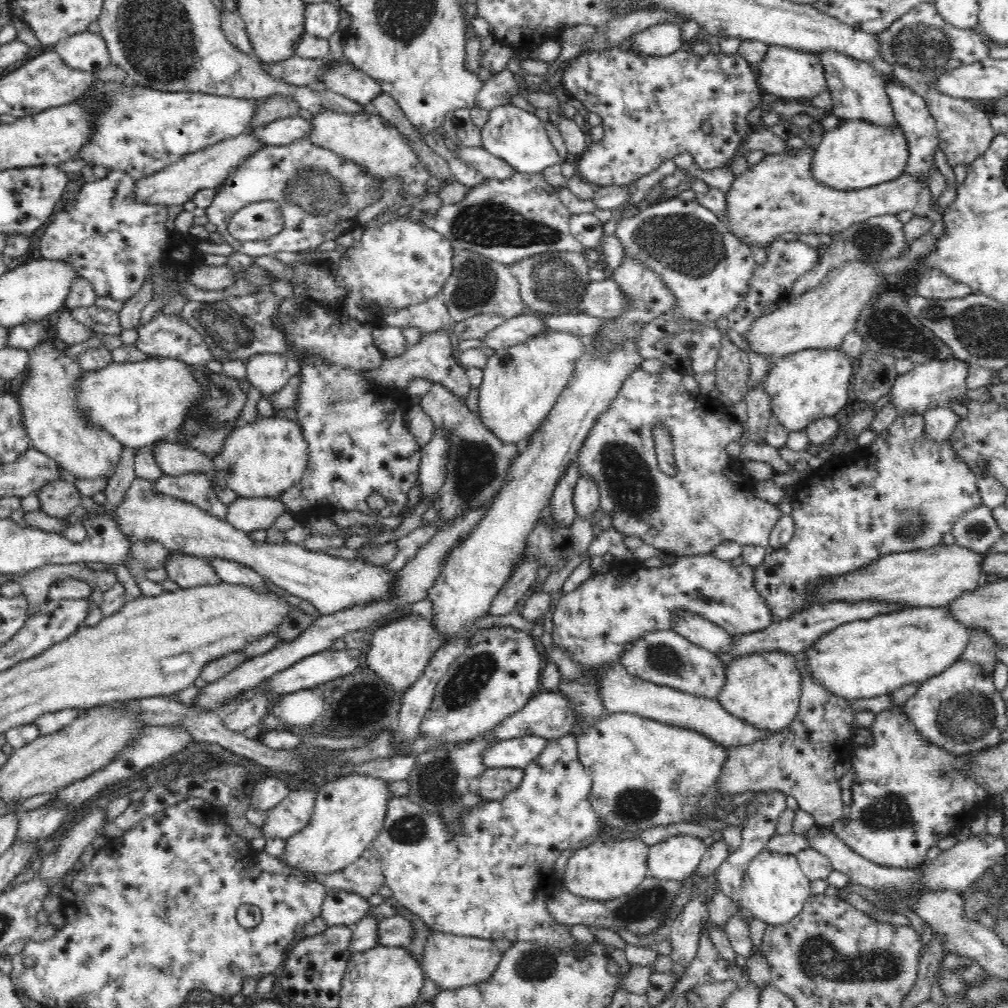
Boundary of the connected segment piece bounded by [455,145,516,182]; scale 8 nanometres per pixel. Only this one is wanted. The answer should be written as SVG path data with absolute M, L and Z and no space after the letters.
M458 145L455 154L460 161L480 172L485 179L506 182L510 176L516 174L512 166L503 162L501 158L493 156L484 148L469 148Z

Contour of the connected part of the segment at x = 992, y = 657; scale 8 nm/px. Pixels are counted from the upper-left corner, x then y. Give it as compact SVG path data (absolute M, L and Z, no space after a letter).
M974 629L969 634L970 642L966 650L962 652L960 661L976 663L986 674L994 672L994 666L998 661L998 644L994 642L989 632Z

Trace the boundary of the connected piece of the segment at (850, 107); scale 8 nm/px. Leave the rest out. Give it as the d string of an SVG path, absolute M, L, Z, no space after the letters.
M822 51L816 54L823 64L827 88L831 92L833 114L841 120L862 120L876 126L896 129L894 110L886 94L887 78L878 73L868 61L848 57L836 51Z

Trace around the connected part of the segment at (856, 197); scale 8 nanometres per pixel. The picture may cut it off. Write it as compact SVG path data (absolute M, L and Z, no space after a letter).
M810 141L802 150L766 154L758 165L735 177L732 187L725 194L727 221L724 223L741 242L750 246L763 245L770 250L770 246L784 233L833 237L842 234L855 222L864 222L883 214L898 214L902 210L928 217L932 221L931 233L936 239L946 234L942 215L930 208L932 193L929 184L925 186L921 178L905 173L892 182L866 189L836 190L816 181L811 172L815 145L815 141Z

